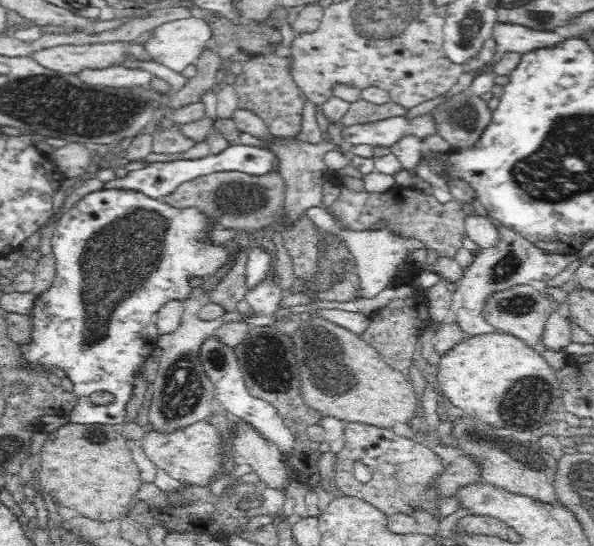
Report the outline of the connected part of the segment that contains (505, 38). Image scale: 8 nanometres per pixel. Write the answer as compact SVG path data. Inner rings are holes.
M496 23L492 36L497 42L497 53L489 61L489 67L499 62L503 50L519 51L524 54L534 49L557 47L563 41L567 41L555 29L540 30L508 23Z

